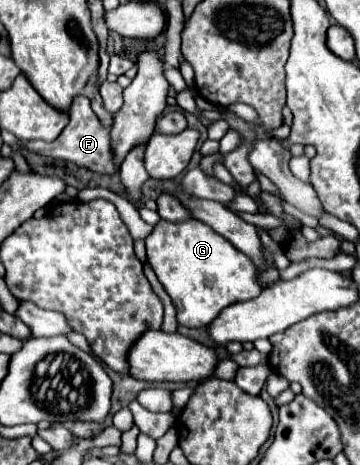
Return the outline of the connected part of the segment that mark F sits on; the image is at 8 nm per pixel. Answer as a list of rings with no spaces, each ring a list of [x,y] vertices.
[[[77,97],[77,101],[73,101],[71,105],[73,111],[69,111],[69,125],[61,131],[61,135],[51,141],[27,141],[27,143],[19,143],[21,147],[25,147],[31,153],[43,155],[43,157],[51,157],[57,161],[69,161],[75,163],[77,167],[85,167],[89,171],[95,173],[103,173],[103,175],[113,175],[119,171],[119,167],[115,165],[115,157],[113,157],[113,149],[111,149],[111,137],[109,137],[109,129],[101,127],[97,115],[91,109],[91,103],[87,97]]]

